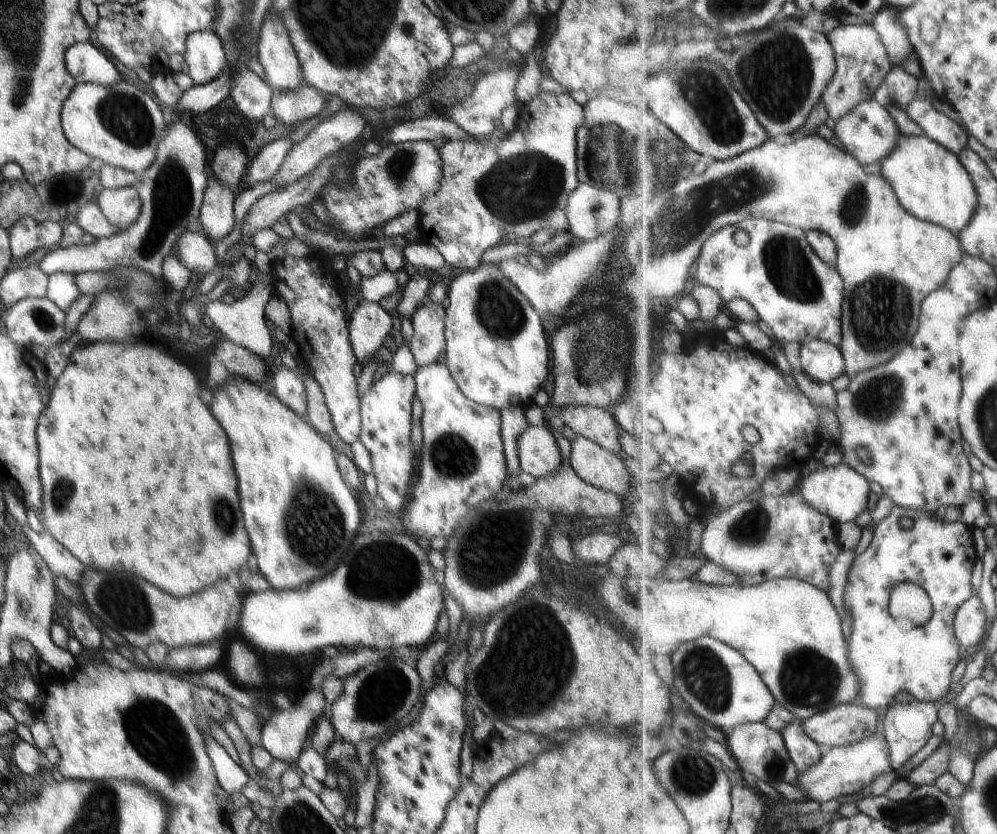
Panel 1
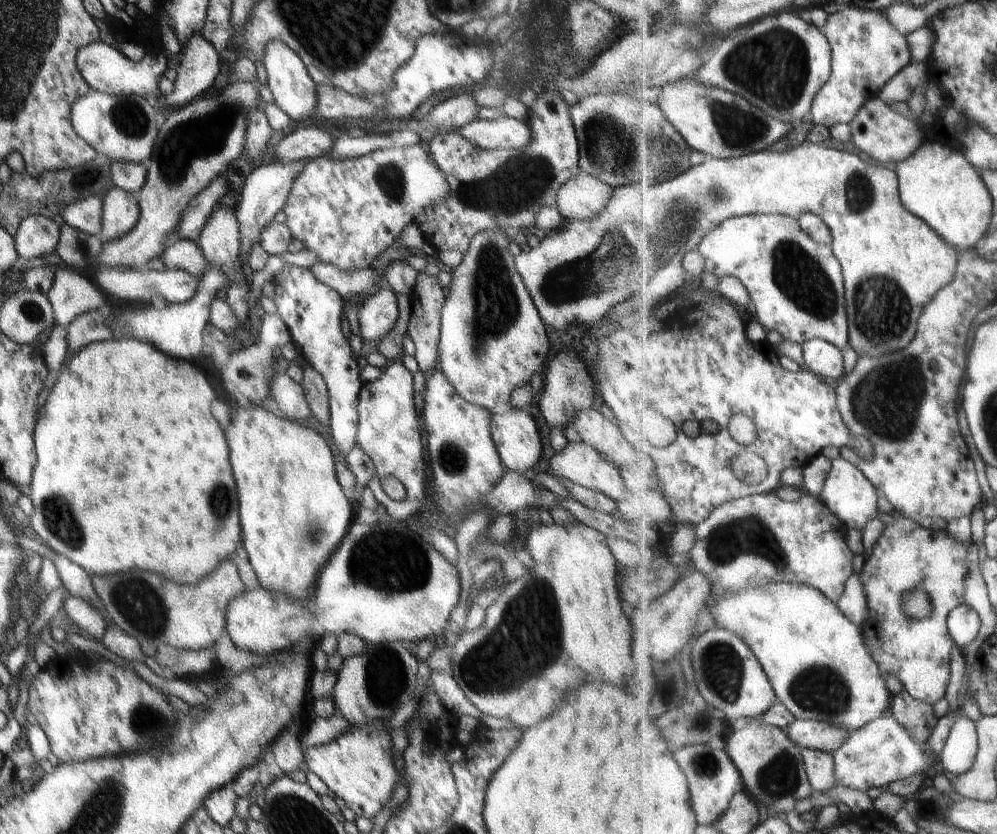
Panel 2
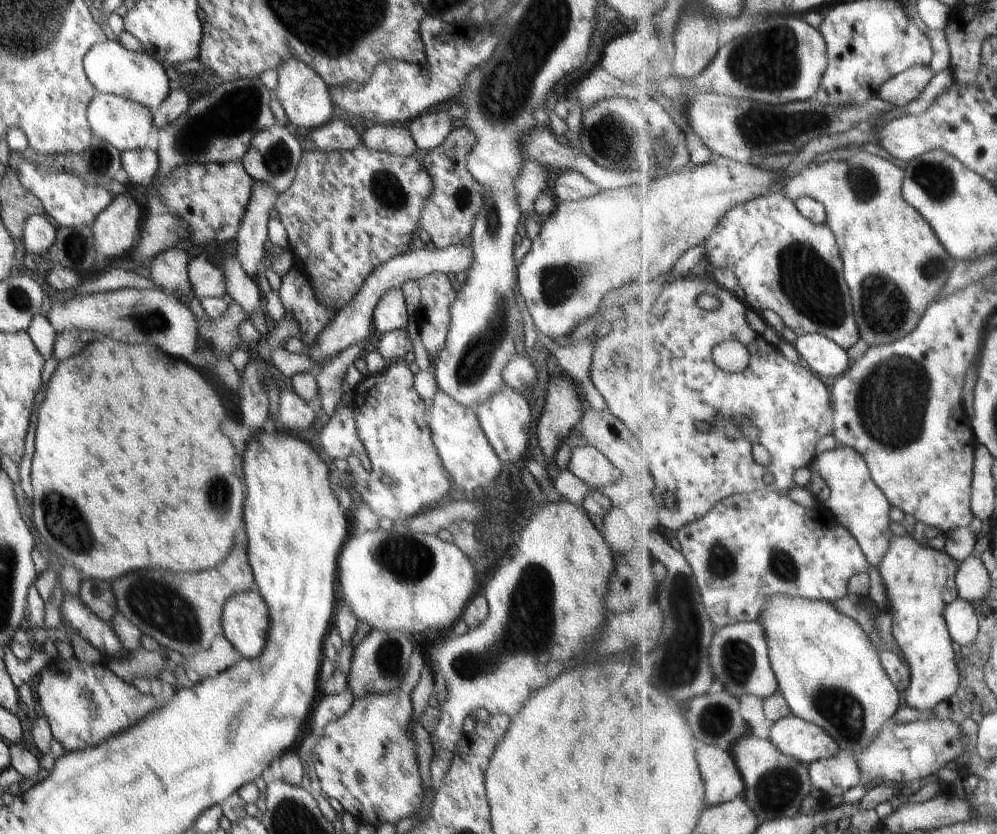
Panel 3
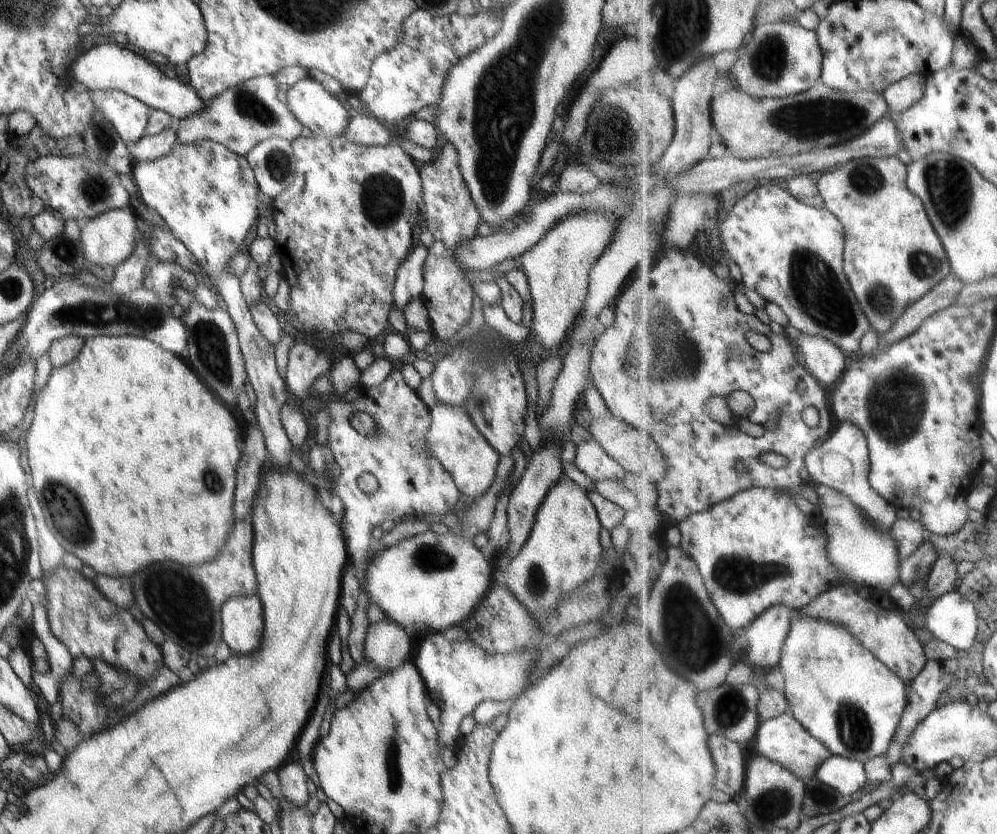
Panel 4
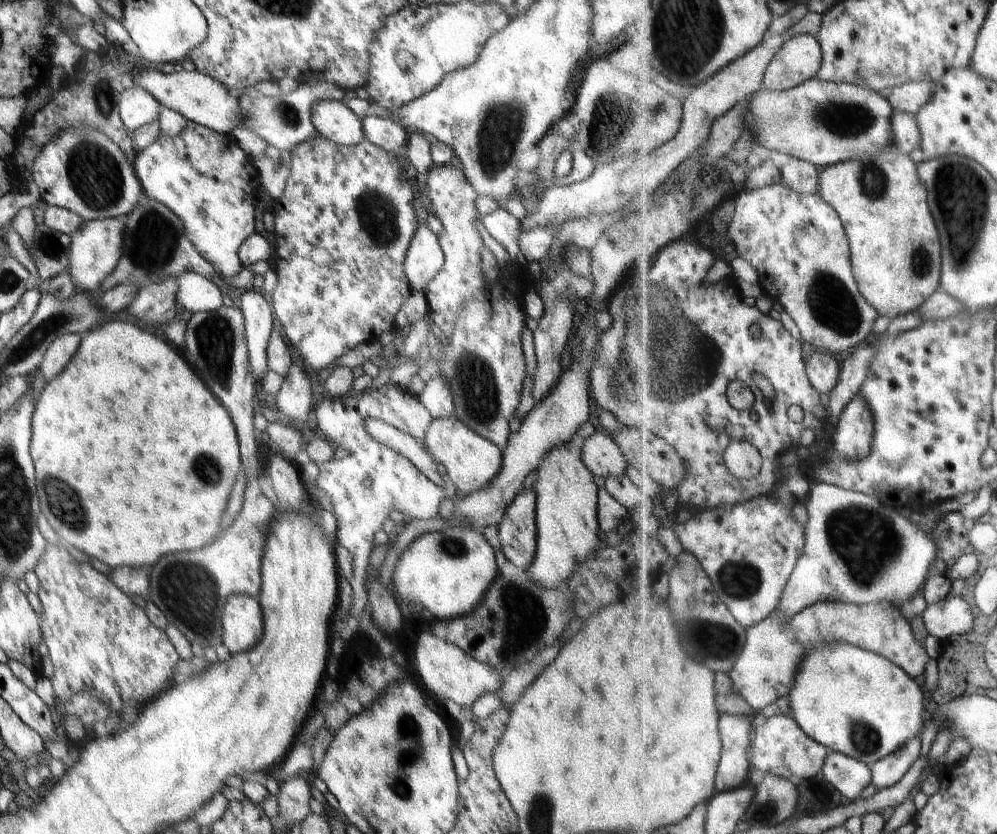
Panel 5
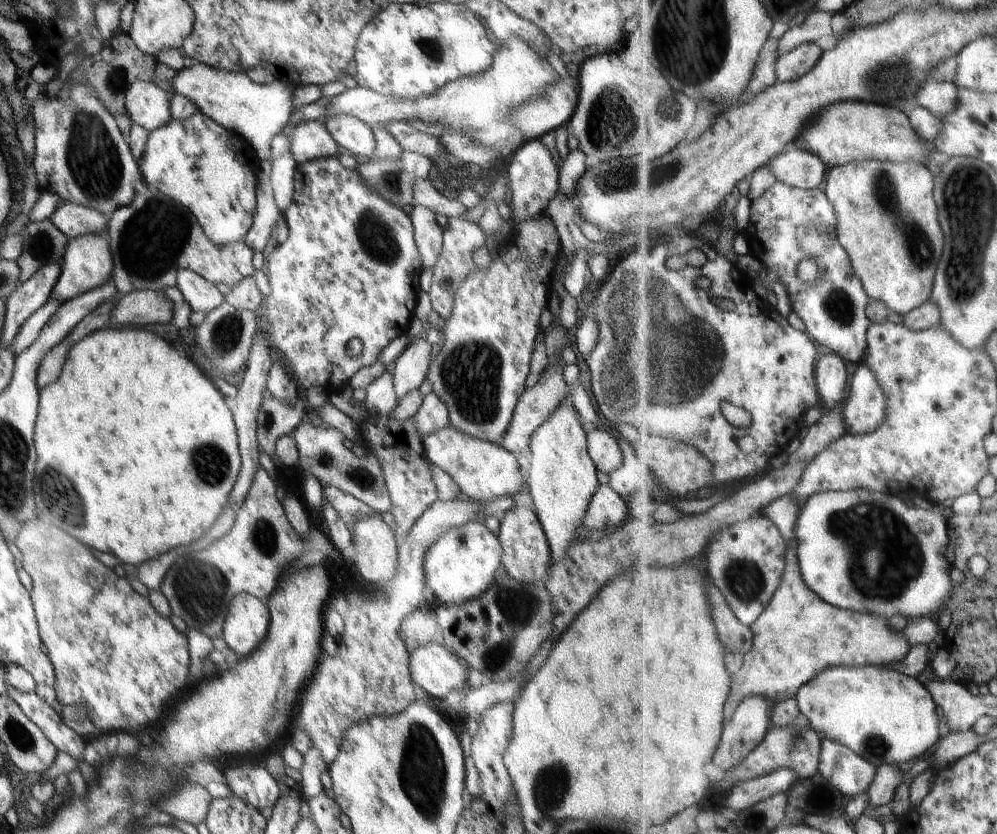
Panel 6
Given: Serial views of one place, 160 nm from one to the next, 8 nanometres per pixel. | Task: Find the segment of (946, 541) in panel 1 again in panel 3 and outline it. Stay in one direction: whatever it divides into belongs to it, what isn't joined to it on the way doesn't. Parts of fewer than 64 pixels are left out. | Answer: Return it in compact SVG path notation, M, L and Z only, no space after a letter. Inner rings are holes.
M912 534L904 536L893 536L891 547L887 555L879 564L879 570L886 586L889 608L887 611L893 613L893 636L899 644L901 652L905 655L906 661L911 666L911 686L908 690L907 702L911 706L922 710L933 711L940 702L952 698L958 692L960 686L960 670L956 651L954 652L954 639L951 635L947 616L947 608L961 598L957 576L961 563L946 550L937 549L922 545L916 541Z

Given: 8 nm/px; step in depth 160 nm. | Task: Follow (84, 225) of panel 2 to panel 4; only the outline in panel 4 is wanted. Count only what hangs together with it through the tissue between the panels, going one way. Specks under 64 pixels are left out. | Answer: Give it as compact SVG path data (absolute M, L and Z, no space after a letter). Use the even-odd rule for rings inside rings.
M44 155L25 166L24 180L47 210L52 209L64 222L91 219L109 210L130 206L130 196L120 184L119 175L109 169L103 160L94 163L82 155Z

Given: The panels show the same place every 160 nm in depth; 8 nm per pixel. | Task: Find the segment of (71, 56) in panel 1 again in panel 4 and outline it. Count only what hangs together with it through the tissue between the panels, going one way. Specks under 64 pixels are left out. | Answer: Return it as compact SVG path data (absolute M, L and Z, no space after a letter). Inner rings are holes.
M107 37L104 42L94 44L90 49L81 52L73 60L69 75L71 79L81 82L90 91L111 90L129 94L151 109L166 111L176 122L197 113L205 104L188 83L183 83L178 78L169 78L159 66L133 47L120 45Z

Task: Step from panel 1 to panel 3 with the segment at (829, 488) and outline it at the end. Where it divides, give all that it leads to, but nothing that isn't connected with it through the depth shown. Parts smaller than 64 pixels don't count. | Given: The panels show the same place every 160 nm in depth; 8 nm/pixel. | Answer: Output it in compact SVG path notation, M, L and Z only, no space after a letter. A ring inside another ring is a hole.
M838 442L836 448L818 456L811 470L818 470L831 488L828 506L836 512L838 520L851 529L859 540L868 562L879 570L879 564L891 547L893 533L890 518L892 503L888 495L876 484L867 460L856 449Z

